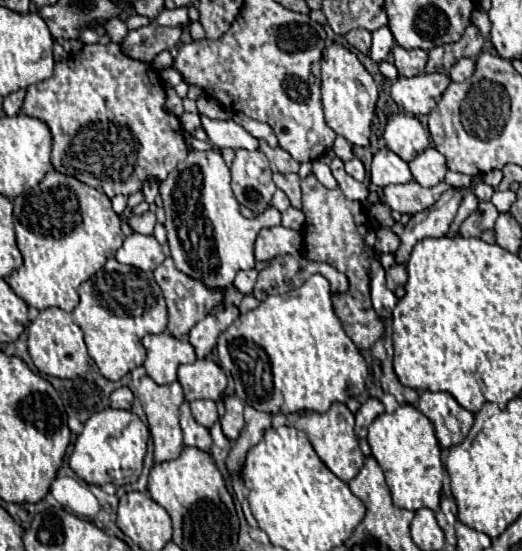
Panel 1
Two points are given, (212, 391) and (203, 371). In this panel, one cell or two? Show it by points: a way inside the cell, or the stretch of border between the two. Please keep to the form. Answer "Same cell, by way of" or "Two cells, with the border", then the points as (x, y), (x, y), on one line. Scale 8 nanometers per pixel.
Same cell, by way of (212, 386)

